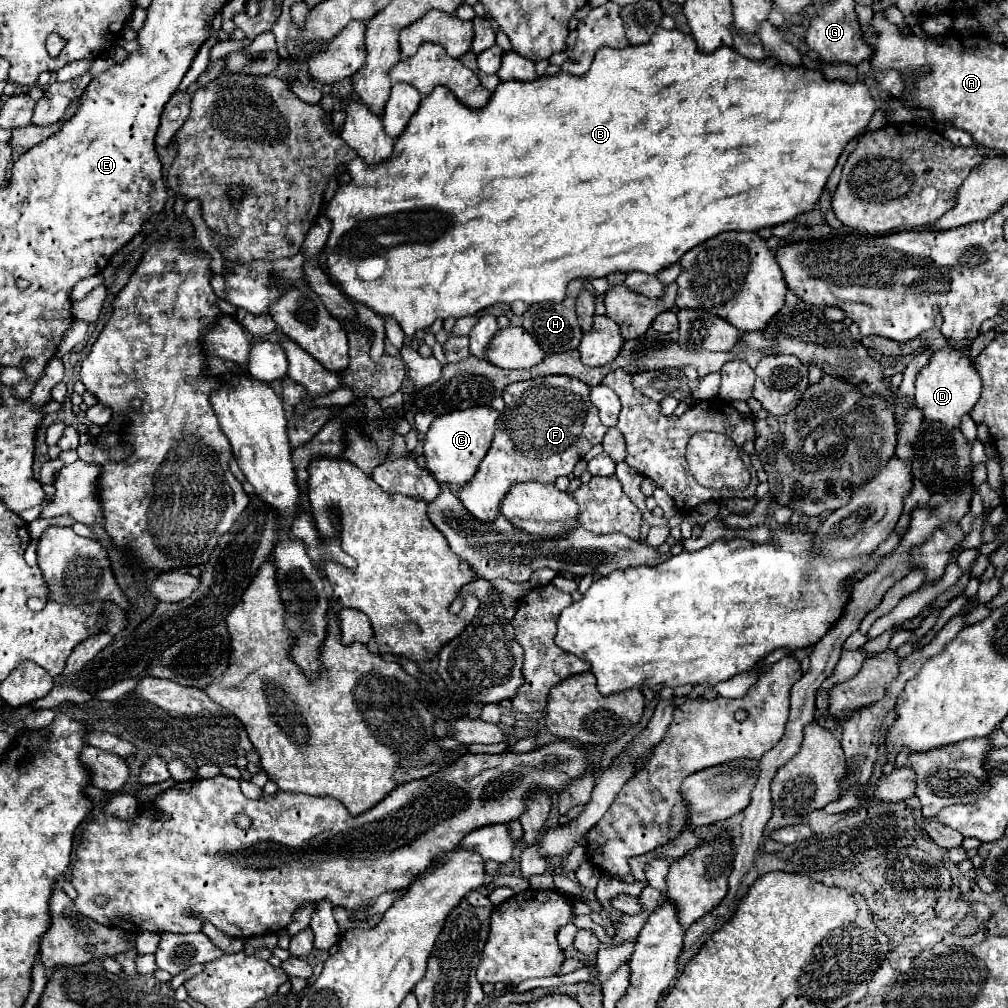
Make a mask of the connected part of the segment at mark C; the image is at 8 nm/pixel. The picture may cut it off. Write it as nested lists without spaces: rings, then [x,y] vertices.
[[[475,406],[469,410],[447,412],[433,420],[433,424],[429,426],[429,432],[425,436],[423,450],[425,450],[427,468],[435,476],[437,482],[447,484],[451,490],[459,490],[473,478],[479,462],[485,458],[485,454],[493,442],[497,416],[499,416],[499,412],[493,410],[491,406]]]

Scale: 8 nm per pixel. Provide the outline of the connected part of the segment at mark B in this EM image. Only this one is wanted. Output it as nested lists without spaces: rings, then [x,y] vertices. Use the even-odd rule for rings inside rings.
[[[657,28],[655,36],[641,46],[627,46],[621,50],[601,48],[583,76],[571,76],[561,70],[555,76],[541,76],[533,82],[499,82],[489,104],[477,110],[463,106],[449,88],[437,86],[421,100],[409,126],[397,138],[389,162],[369,166],[363,164],[361,158],[355,158],[347,164],[351,184],[339,184],[337,194],[325,208],[325,216],[333,222],[333,230],[323,248],[327,254],[327,272],[341,284],[347,296],[381,316],[393,316],[407,336],[429,328],[437,318],[471,316],[497,302],[559,302],[565,298],[567,284],[575,278],[593,280],[611,272],[627,274],[633,270],[657,274],[665,266],[679,262],[679,258],[697,244],[721,232],[755,232],[811,212],[847,142],[865,132],[875,110],[877,104],[865,82],[847,84],[841,80],[825,80],[819,70],[787,66],[775,58],[747,60],[729,46],[703,54],[697,50],[693,36],[677,28]]]

